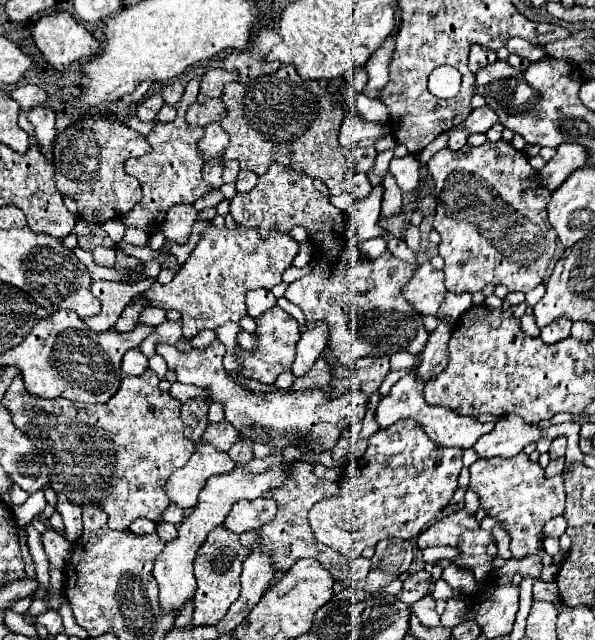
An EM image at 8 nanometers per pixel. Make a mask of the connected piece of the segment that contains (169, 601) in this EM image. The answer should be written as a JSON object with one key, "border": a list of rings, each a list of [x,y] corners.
{"border":[[[235,468],[229,474],[221,474],[221,476],[213,476],[209,478],[207,486],[201,490],[199,494],[199,504],[195,506],[195,510],[181,522],[179,526],[179,534],[175,540],[167,542],[163,552],[157,556],[155,560],[155,568],[153,568],[153,576],[159,584],[159,604],[161,604],[161,612],[175,612],[175,616],[181,614],[183,606],[193,600],[195,592],[197,592],[197,582],[193,576],[193,560],[197,550],[201,548],[201,544],[205,542],[207,534],[221,526],[225,516],[229,514],[229,510],[233,508],[235,502],[239,502],[241,498],[247,500],[255,500],[261,494],[265,494],[269,488],[275,488],[277,484],[281,484],[281,472],[263,472],[261,476],[253,476],[247,472],[241,472],[241,468]]]}

